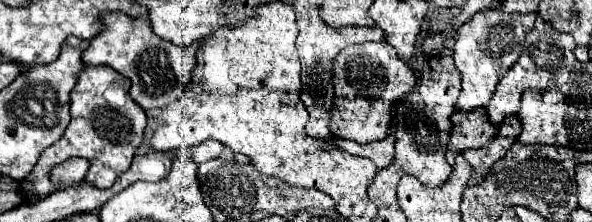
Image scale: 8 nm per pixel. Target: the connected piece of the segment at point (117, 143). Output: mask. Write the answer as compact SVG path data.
M83 66L79 80L71 92L71 122L63 138L59 138L55 146L49 146L41 154L35 170L27 176L27 180L31 180L39 196L45 198L53 192L49 170L71 156L83 156L91 162L85 180L93 182L99 188L109 188L131 166L133 154L143 140L145 124L145 112L129 98L129 82L123 78L123 74L111 70L109 66Z

